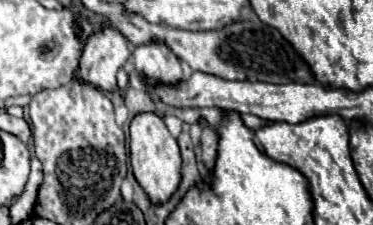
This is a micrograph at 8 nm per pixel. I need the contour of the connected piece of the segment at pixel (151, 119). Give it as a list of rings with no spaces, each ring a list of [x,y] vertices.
[[[139,114],[131,122],[131,136],[129,136],[129,150],[131,150],[131,166],[133,174],[147,194],[151,204],[167,202],[181,184],[181,154],[177,140],[169,134],[163,118],[157,114]]]

